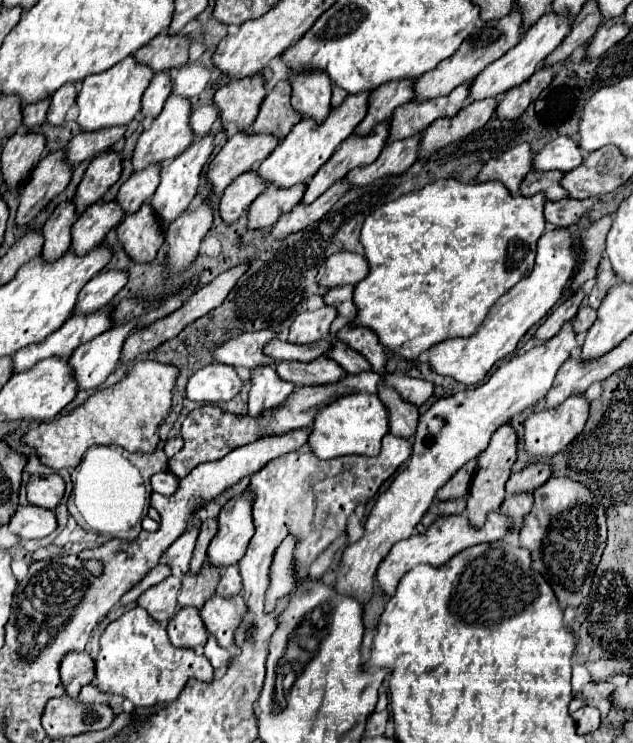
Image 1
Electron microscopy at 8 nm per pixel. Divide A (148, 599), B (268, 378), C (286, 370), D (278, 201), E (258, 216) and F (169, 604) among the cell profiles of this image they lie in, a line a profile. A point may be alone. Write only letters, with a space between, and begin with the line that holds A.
A F
B
C
D E

